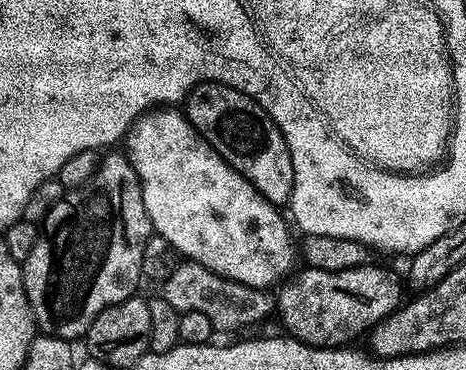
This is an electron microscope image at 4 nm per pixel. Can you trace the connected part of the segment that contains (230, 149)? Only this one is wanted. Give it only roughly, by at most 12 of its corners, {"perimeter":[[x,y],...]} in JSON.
{"perimeter":[[222,82],[195,86],[190,124],[267,202],[291,199],[284,133]]}

